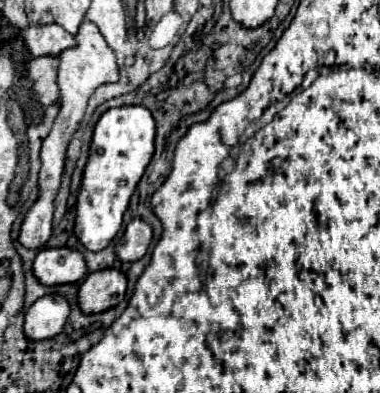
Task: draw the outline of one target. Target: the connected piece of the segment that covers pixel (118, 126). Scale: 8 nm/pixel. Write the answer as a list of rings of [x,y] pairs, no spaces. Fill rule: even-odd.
[[[145,106],[111,108],[99,118],[77,196],[75,232],[87,250],[103,250],[117,236],[129,200],[155,152],[155,134],[157,122]],[[123,180],[125,184],[121,184]]]

